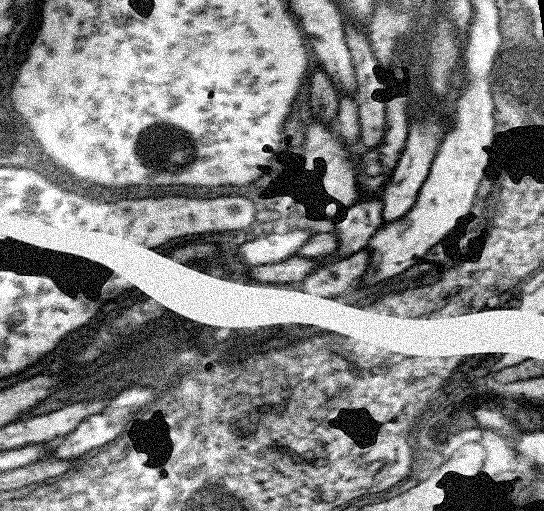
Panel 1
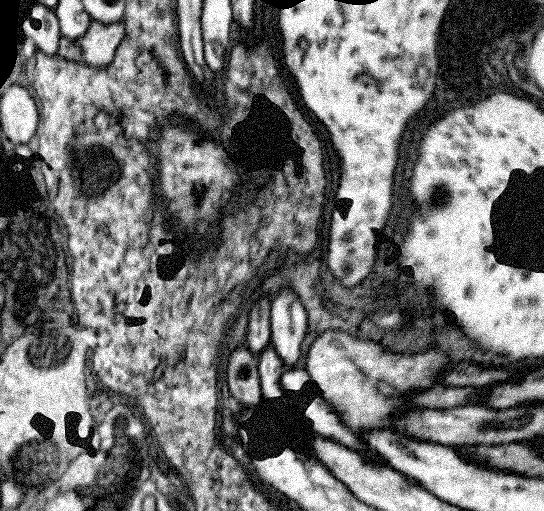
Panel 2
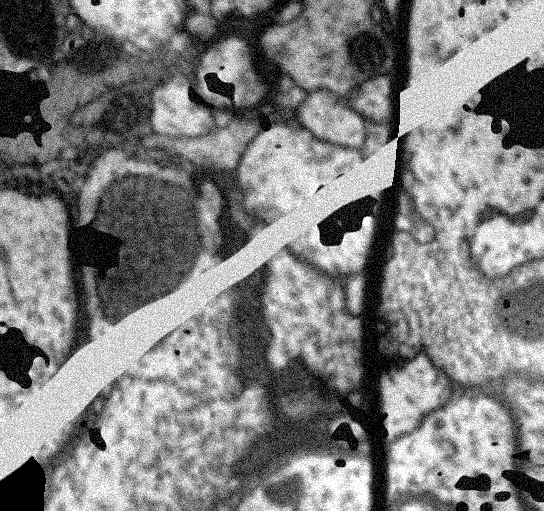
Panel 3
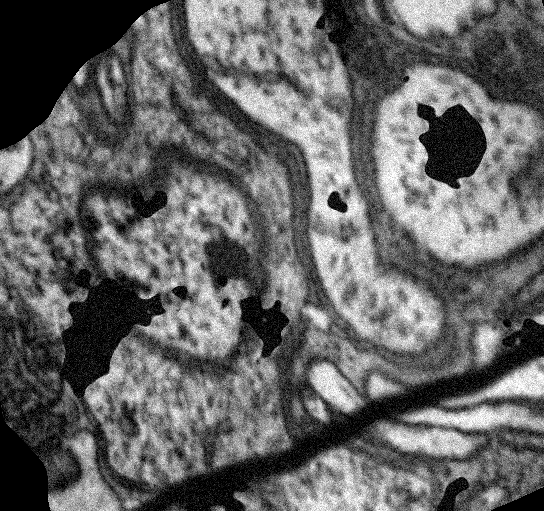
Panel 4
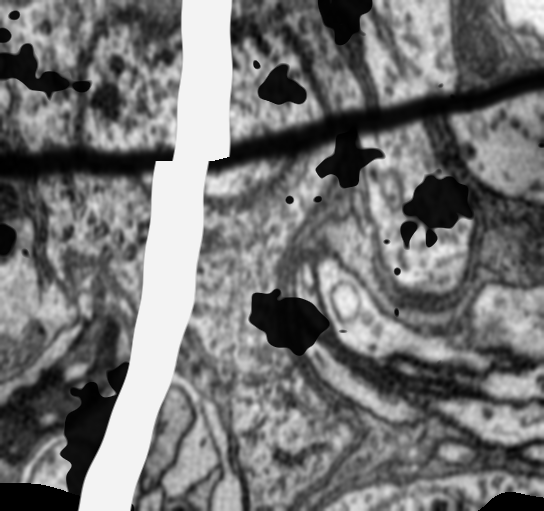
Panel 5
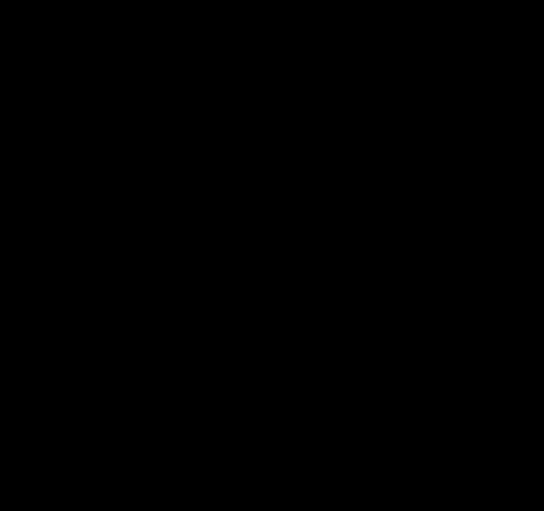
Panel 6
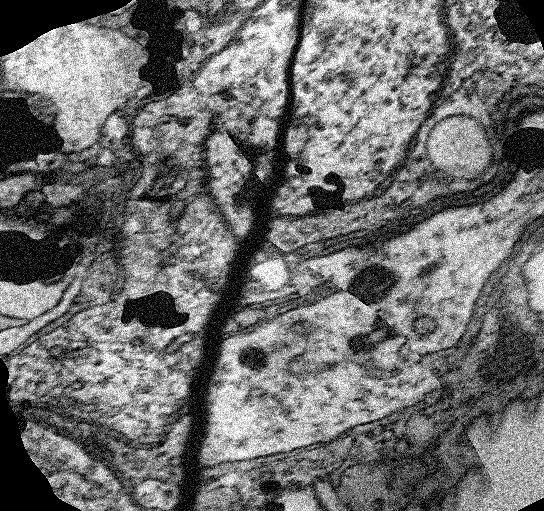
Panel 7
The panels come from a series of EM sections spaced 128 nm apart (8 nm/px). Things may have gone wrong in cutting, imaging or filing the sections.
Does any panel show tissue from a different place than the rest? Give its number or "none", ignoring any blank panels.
3

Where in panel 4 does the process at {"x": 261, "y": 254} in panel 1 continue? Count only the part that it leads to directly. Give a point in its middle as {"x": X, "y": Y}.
{"x": 332, "y": 385}

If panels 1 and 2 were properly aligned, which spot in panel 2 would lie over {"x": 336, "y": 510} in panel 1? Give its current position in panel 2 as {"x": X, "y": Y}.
{"x": 71, "y": 301}

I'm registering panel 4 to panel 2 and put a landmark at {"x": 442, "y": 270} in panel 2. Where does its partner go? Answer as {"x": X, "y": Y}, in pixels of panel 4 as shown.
{"x": 407, "y": 257}

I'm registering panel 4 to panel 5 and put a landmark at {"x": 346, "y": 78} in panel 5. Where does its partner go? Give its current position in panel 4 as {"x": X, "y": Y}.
{"x": 270, "y": 144}

